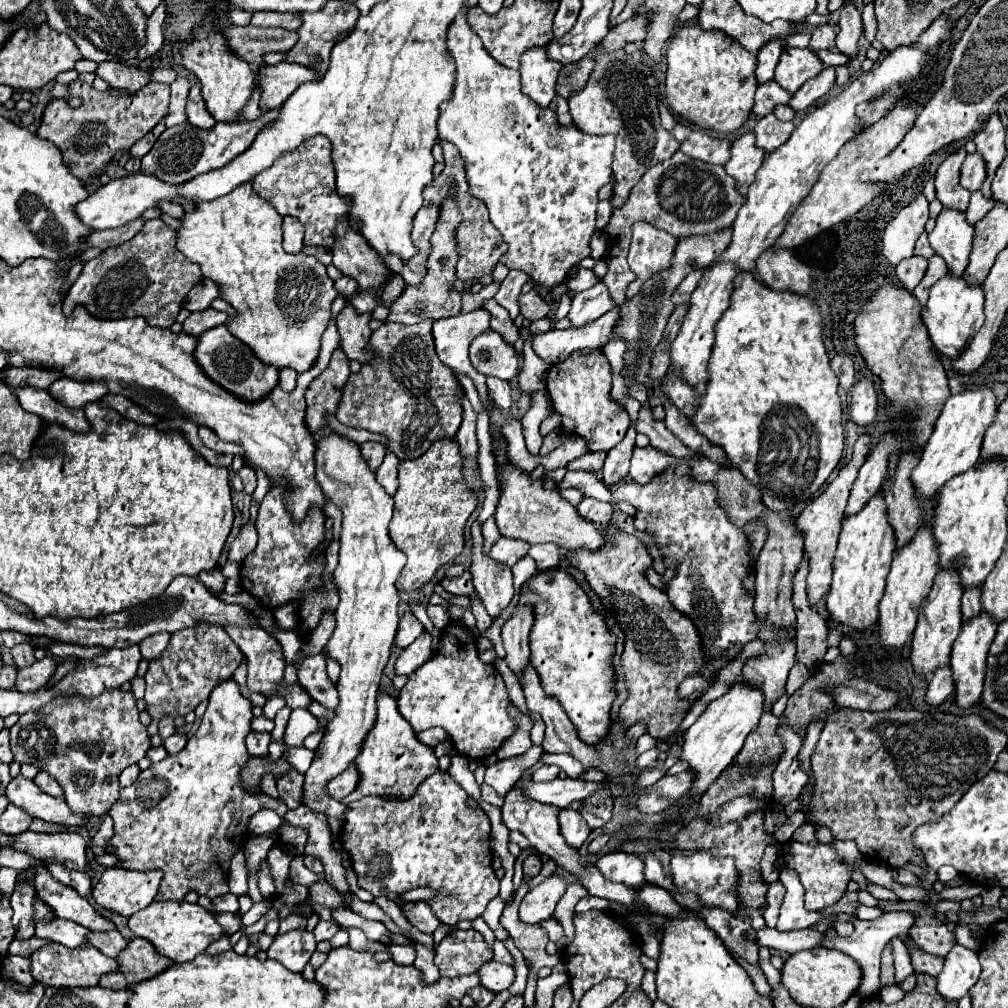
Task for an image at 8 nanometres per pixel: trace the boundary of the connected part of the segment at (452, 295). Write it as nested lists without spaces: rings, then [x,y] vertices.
[[[447,198],[445,204],[441,206],[441,218],[437,222],[437,228],[431,236],[433,250],[427,260],[427,276],[423,282],[417,286],[417,300],[403,294],[393,306],[387,316],[387,322],[401,322],[401,324],[417,324],[425,318],[447,318],[447,316],[457,316],[461,310],[461,292],[455,288],[455,262],[457,262],[457,248],[455,248],[455,228],[459,224],[461,216],[457,210],[457,202],[453,198]]]

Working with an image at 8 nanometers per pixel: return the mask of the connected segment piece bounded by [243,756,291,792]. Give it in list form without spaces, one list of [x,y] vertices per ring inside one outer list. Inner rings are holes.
[[[265,756],[265,758],[251,758],[249,764],[247,764],[245,770],[243,770],[243,786],[245,786],[247,790],[259,792],[259,790],[261,790],[261,788],[259,788],[259,782],[261,782],[263,774],[273,772],[273,774],[279,778],[279,776],[285,774],[289,768],[291,768],[291,764],[287,764],[283,758],[281,758],[279,762],[271,762],[269,756]]]

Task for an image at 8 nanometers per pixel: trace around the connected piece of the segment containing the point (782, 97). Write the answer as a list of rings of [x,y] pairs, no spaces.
[[[771,80],[769,84],[759,84],[753,112],[757,116],[767,116],[769,112],[773,112],[777,104],[789,104],[789,100],[791,100],[791,94],[785,92],[779,84],[775,84],[775,80]]]

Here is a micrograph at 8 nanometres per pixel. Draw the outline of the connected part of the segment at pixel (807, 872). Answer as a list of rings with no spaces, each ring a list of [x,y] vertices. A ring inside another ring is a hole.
[[[789,840],[783,844],[783,858],[787,862],[789,868],[793,868],[797,874],[799,874],[799,880],[805,888],[805,908],[807,910],[821,910],[825,906],[831,906],[835,904],[853,872],[861,872],[867,880],[871,880],[873,884],[881,884],[881,886],[887,886],[891,888],[899,900],[923,900],[926,898],[932,904],[937,904],[940,900],[946,899],[956,902],[961,902],[964,899],[972,899],[975,896],[981,894],[983,886],[978,884],[966,883],[960,887],[948,887],[942,892],[936,893],[934,890],[927,892],[921,886],[903,886],[903,884],[897,884],[893,880],[893,874],[891,874],[891,868],[887,868],[885,864],[873,864],[871,860],[865,860],[865,856],[861,856],[861,852],[855,848],[853,842],[839,842],[839,840],[833,840],[831,844],[801,844],[801,842],[795,842],[795,840]]]

